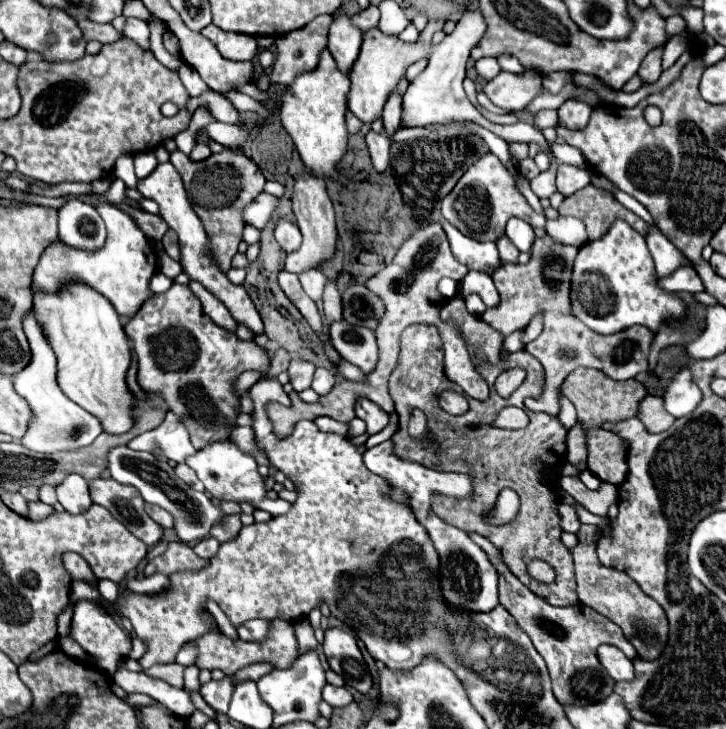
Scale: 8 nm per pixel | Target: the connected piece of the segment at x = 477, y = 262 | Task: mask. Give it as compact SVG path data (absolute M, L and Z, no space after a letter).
M443 222L443 228L447 232L453 256L461 264L465 264L469 270L477 270L477 272L489 272L491 270L493 272L495 268L501 268L501 258L499 258L495 242L471 240L471 238L463 236L449 222Z

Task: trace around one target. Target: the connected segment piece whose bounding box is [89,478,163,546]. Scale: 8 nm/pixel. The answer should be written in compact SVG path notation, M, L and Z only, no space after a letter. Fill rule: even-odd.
M95 478L89 482L89 492L95 504L105 506L147 546L153 546L161 540L163 528L147 516L145 500L137 488L121 484L115 478Z

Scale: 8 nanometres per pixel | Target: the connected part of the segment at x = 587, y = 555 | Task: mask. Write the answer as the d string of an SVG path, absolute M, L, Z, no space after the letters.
M581 526L577 532L579 544L571 550L573 560L575 560L575 578L577 578L577 594L579 602L593 608L595 612L603 614L611 622L615 622L619 628L623 628L625 636L631 640L635 646L637 654L645 660L655 660L661 656L661 652L667 646L667 636L669 636L669 620L665 616L665 610L651 598L647 596L641 586L629 578L627 572L621 572L617 568L607 568L601 566L597 558L597 536L599 528L597 526Z

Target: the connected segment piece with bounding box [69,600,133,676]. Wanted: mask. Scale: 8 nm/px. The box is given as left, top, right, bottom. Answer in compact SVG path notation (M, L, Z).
M79 600L75 604L69 634L85 648L85 652L97 656L97 666L101 670L109 672L109 676L113 676L113 672L117 670L117 662L125 660L133 648L131 638L115 624L115 620L105 612L105 608L97 602L91 602L91 600Z

